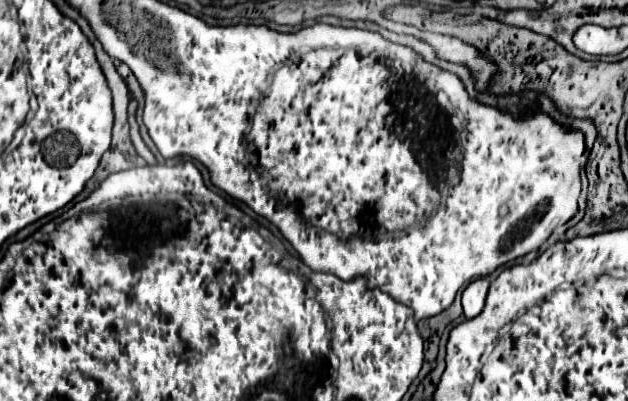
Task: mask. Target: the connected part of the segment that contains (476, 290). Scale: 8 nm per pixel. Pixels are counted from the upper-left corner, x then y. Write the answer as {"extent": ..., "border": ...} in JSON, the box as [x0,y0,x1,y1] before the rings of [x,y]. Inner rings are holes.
{"extent":[463,278,489,318],"border":[[[477,278],[473,280],[465,290],[463,290],[463,310],[465,318],[475,318],[483,312],[485,300],[489,294],[489,280],[487,278]]]}

